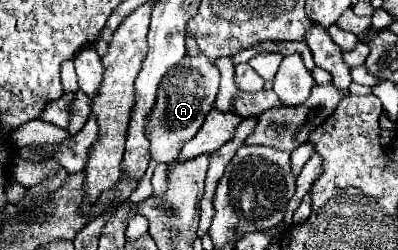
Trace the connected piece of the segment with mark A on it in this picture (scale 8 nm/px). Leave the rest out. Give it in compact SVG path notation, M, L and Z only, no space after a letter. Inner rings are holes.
M187 54L181 62L171 66L159 84L155 110L147 126L147 138L151 142L151 156L157 162L173 162L187 140L191 140L203 126L209 110L215 104L219 90L219 68L203 54Z

